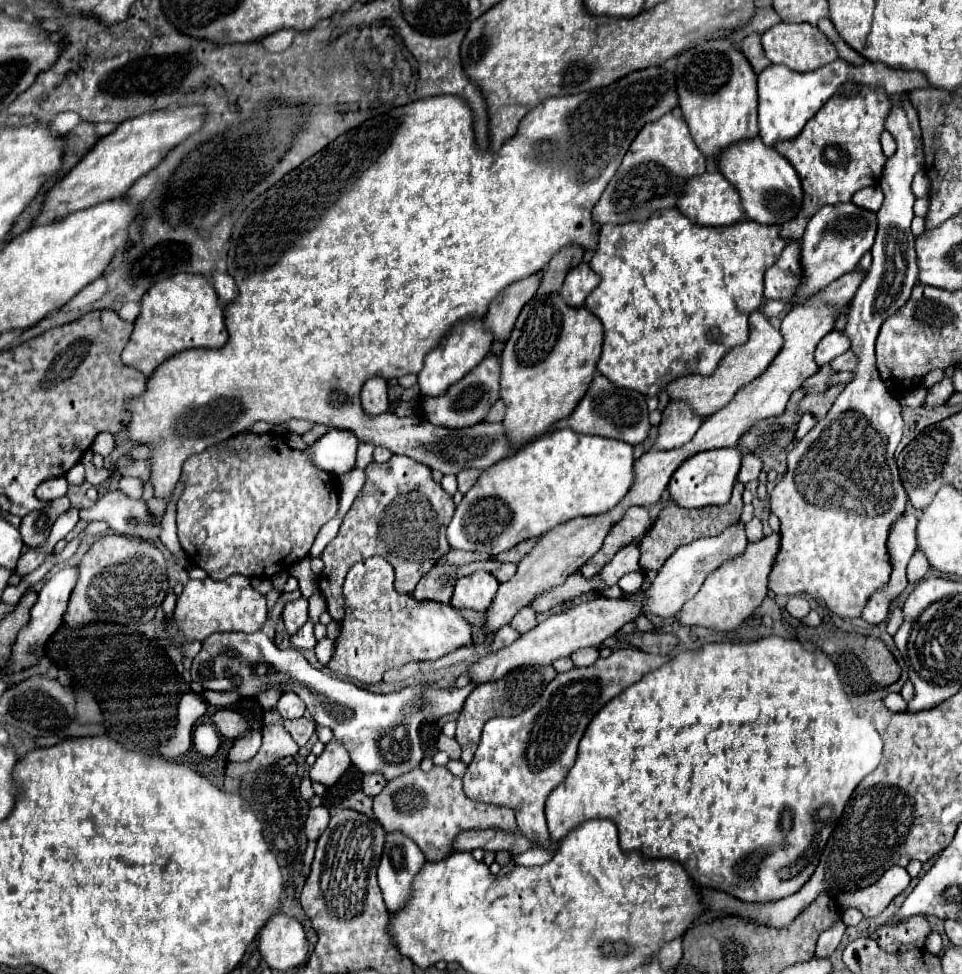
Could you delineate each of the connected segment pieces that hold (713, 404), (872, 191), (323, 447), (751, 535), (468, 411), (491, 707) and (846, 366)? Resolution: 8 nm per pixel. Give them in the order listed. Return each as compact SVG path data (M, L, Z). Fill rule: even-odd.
M752 311L752 315L750 315L750 337L748 337L748 341L744 345L738 345L732 351L728 351L724 355L724 359L720 361L718 369L712 375L708 375L708 377L702 377L702 375L678 377L678 379L674 379L672 383L666 385L666 391L668 391L670 399L688 401L694 407L694 413L708 417L708 415L716 413L718 409L726 407L726 403L732 401L732 397L742 387L746 387L758 375L762 375L770 367L770 363L774 361L776 353L782 349L782 343L784 343L782 333L772 327L772 323L768 321L768 317L764 317L762 311Z
M864 187L860 189L854 197L852 197L852 203L862 207L862 209L868 209L868 211L878 211L880 205L882 205L882 189L880 187Z
M330 429L324 437L318 439L318 443L312 443L306 447L308 459L320 471L326 471L330 475L340 475L352 469L356 459L356 447L358 439L352 431L342 429Z
M752 519L750 523L746 523L746 537L748 537L748 541L752 543L752 541L760 541L764 535L762 535L762 523L760 523L760 519Z
M488 355L476 369L472 369L464 379L460 379L448 393L440 397L424 397L422 411L432 425L442 425L448 429L462 429L472 427L484 421L488 409L492 407L492 397L498 399L498 379L500 379L500 363L498 357Z
M548 665L548 667L528 667L528 669L512 671L504 679L478 685L468 695L468 699L466 699L466 703L460 711L460 717L458 717L456 741L462 747L462 757L460 759L464 763L472 761L472 757L476 753L476 747L478 747L478 741L480 741L480 735L482 735L482 727L488 719L492 719L492 717L512 717L512 715L518 715L518 713L526 711L528 707L532 707L538 701L546 683L552 681L554 677L556 677L556 671L554 671L552 665Z
M846 351L828 363L834 371L852 371L856 367L856 357L852 351Z

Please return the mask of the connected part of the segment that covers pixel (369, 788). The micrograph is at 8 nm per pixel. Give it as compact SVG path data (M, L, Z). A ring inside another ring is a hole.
M374 773L374 775L364 775L364 791L370 795L370 797L374 797L376 793L380 793L382 791L382 787L386 785L386 779L382 777L382 775L378 775L378 773Z

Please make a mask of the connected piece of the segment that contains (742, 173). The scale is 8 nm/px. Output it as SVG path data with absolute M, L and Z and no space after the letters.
M760 137L728 147L728 151L720 155L718 167L740 193L748 219L760 225L784 225L798 215L802 207L802 185L796 169L772 147L766 147Z

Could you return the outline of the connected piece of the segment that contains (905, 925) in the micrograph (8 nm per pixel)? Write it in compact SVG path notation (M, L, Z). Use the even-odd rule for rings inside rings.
M912 917L902 923L882 925L870 937L880 945L880 949L888 953L900 953L908 949L922 949L928 933L932 931L926 917Z

